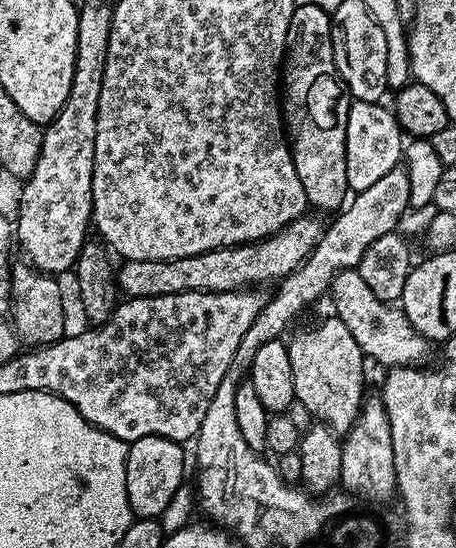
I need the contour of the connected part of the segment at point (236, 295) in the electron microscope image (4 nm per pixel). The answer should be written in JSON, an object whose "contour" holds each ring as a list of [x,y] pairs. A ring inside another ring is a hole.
{"contour":[[[242,288],[239,290],[224,290],[223,292],[179,292],[178,294],[168,294],[167,296],[155,296],[154,298],[131,298],[122,301],[110,318],[96,328],[86,328],[82,334],[66,336],[60,338],[58,342],[46,347],[39,360],[39,376],[43,389],[49,394],[58,394],[60,398],[65,398],[71,405],[81,413],[92,426],[98,426],[111,436],[115,436],[124,442],[134,442],[143,436],[163,436],[172,442],[188,443],[197,437],[203,418],[210,407],[212,397],[215,396],[219,382],[227,373],[228,365],[231,364],[232,357],[235,356],[239,342],[246,335],[247,330],[255,324],[255,320],[260,310],[271,302],[270,296],[264,294],[261,288]]]}

